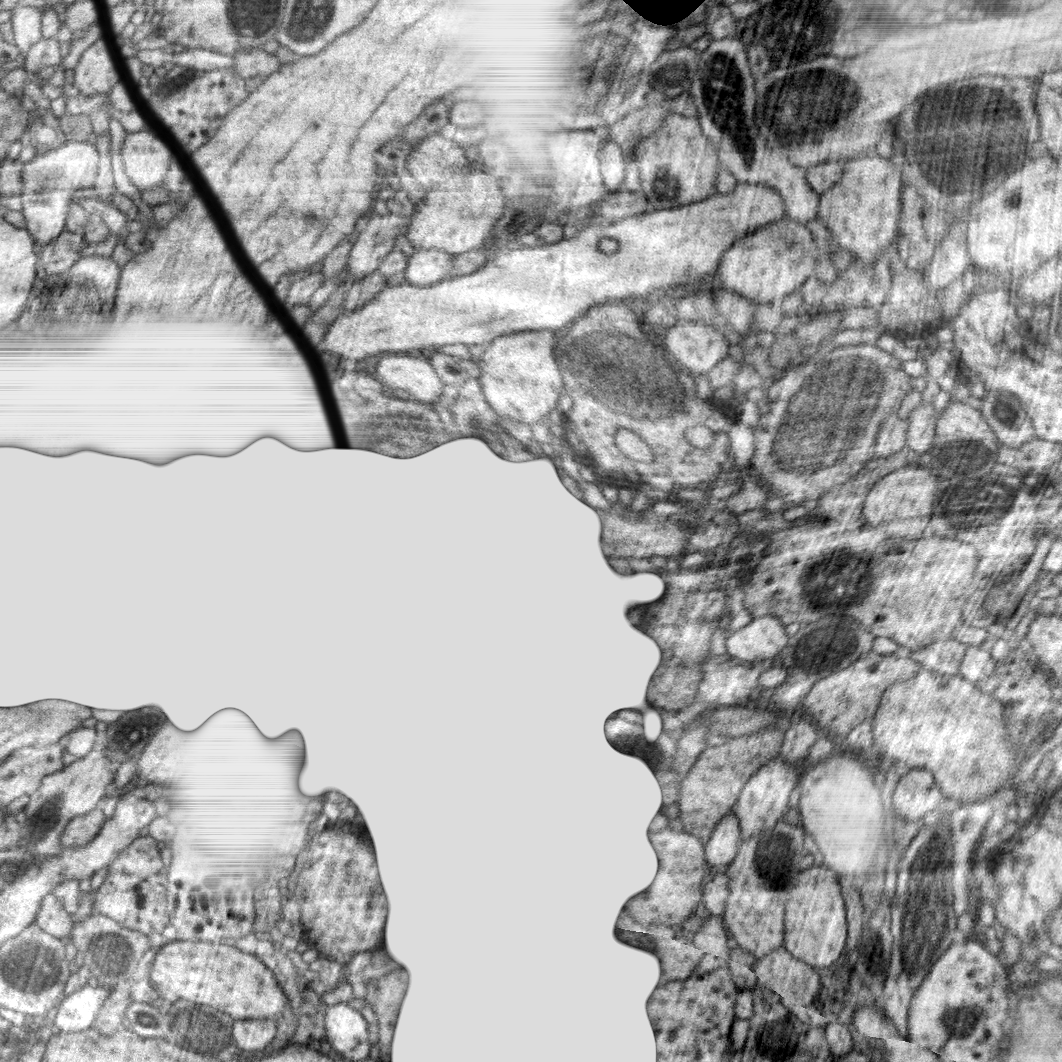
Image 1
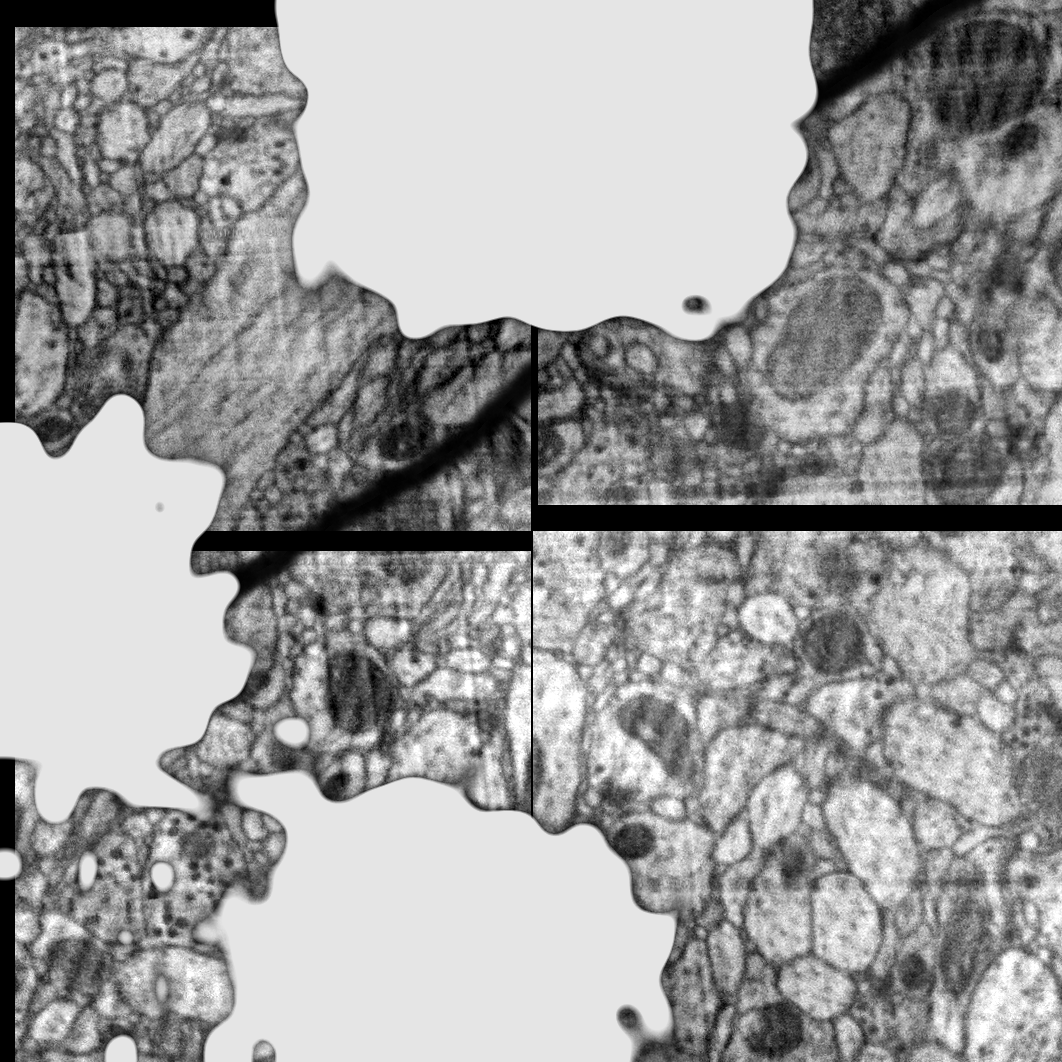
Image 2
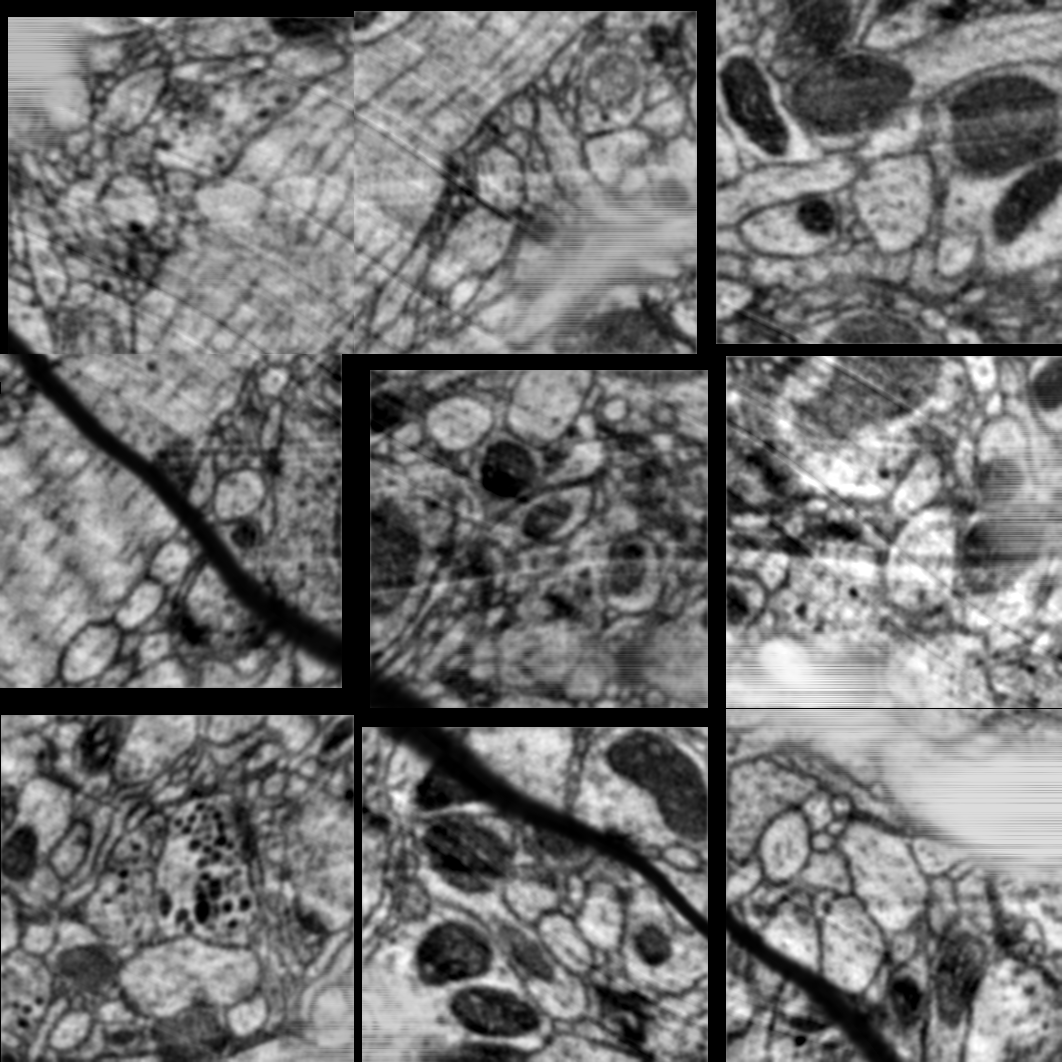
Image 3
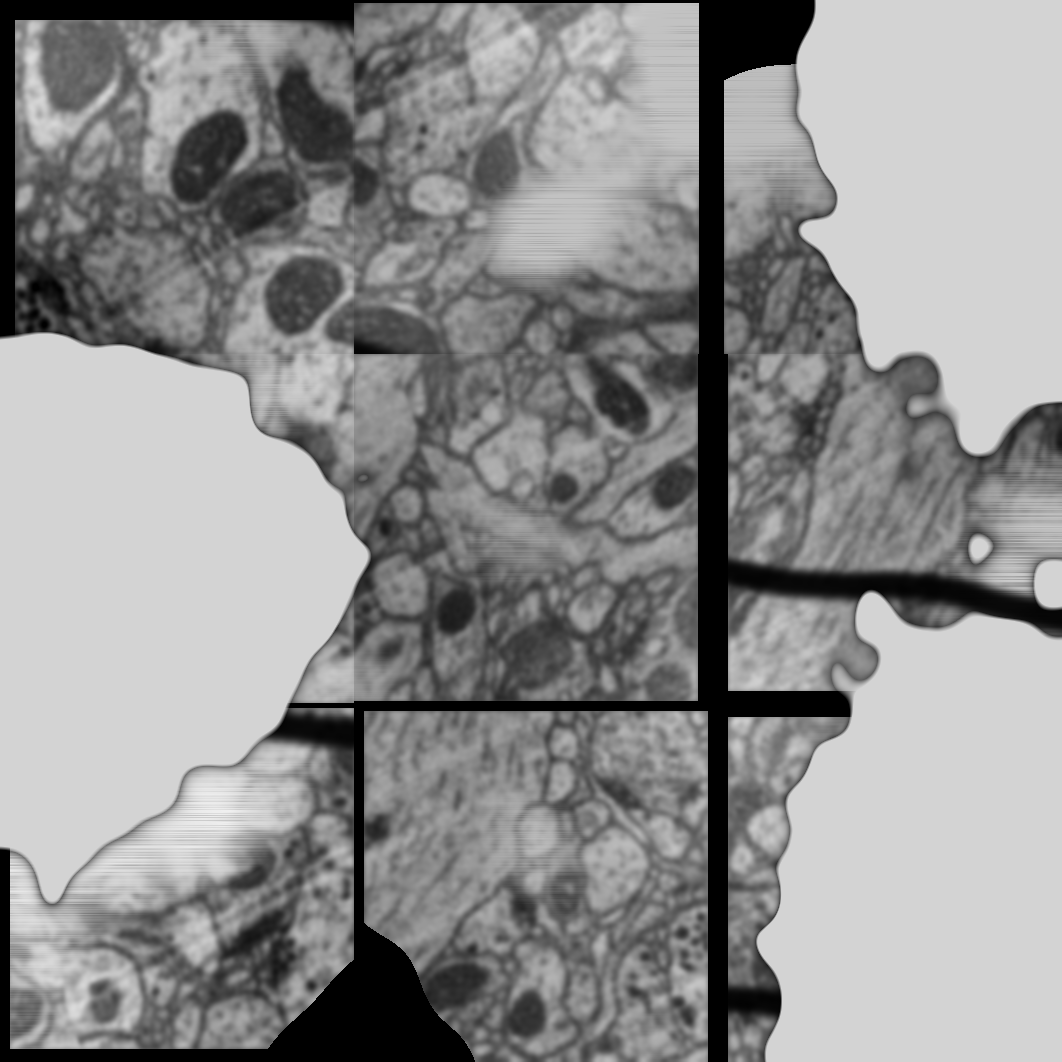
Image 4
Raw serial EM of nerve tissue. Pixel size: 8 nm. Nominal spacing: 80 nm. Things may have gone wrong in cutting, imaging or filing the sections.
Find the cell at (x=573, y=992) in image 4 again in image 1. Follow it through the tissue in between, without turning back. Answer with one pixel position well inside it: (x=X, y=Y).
(x=81, y=832)

